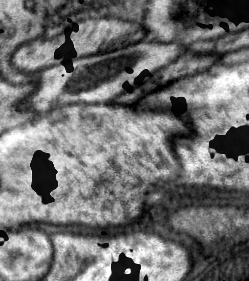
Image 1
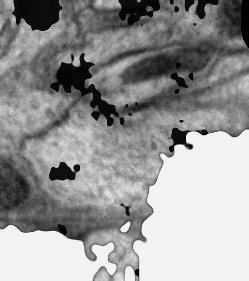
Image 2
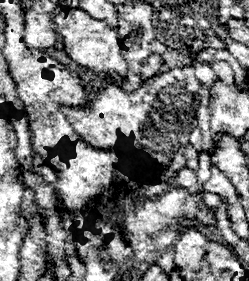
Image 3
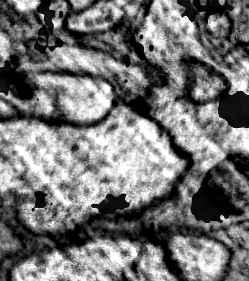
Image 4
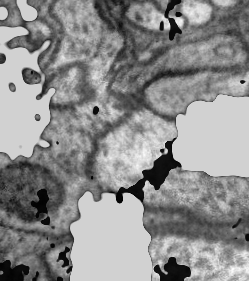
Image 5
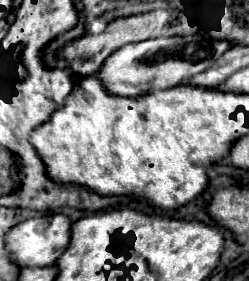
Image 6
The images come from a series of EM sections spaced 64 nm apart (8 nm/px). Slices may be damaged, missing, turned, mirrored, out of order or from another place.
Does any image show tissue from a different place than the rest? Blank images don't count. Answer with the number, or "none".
3

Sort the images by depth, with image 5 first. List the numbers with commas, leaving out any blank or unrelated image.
5, 4, 6, 2, 1

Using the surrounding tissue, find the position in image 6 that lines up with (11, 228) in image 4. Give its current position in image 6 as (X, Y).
(225, 190)

